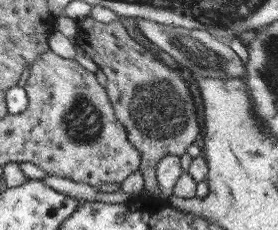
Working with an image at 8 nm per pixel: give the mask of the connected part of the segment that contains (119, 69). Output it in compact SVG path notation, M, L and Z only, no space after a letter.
M90 16L78 20L74 42L101 67L107 76L106 92L115 115L124 124L131 145L141 155L140 170L144 187L159 197L162 193L156 178L156 165L167 155L183 156L190 145L200 141L199 115L189 85L169 66L160 62L143 45L133 40L119 20L106 23Z

